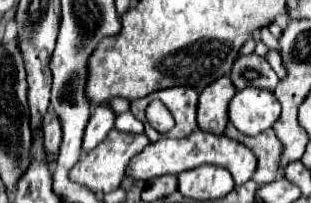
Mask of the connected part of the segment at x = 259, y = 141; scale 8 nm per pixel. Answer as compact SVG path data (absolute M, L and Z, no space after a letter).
M233 124L225 128L225 136L243 142L247 148L253 150L257 156L257 170L253 174L253 180L263 186L279 178L279 154L281 154L281 144L275 136L275 132L269 128L257 136L245 136L241 134Z

